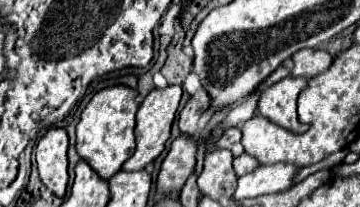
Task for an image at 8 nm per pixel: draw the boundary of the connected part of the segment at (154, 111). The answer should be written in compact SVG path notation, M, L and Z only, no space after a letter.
M166 86L162 90L154 88L142 102L142 106L138 108L136 114L136 150L134 154L122 164L122 170L144 170L146 164L150 164L154 158L158 158L164 150L164 144L170 138L170 128L174 122L174 114L178 110L180 104L180 96L182 96L182 88L180 86Z

